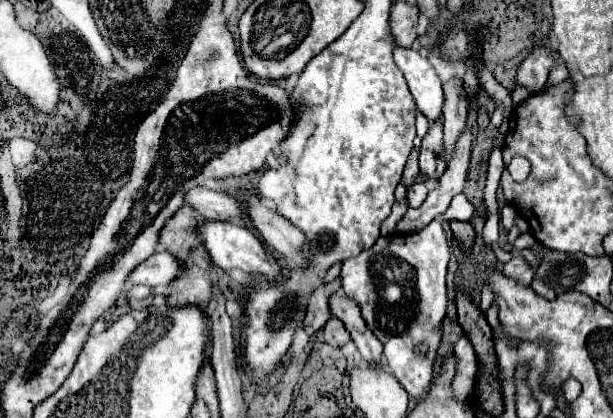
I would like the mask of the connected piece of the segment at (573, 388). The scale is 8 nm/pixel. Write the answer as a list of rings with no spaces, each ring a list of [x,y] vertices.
[[[567,379],[567,381],[563,383],[563,397],[569,402],[577,399],[579,393],[581,393],[581,383],[579,383],[579,381],[575,381],[575,379]]]

